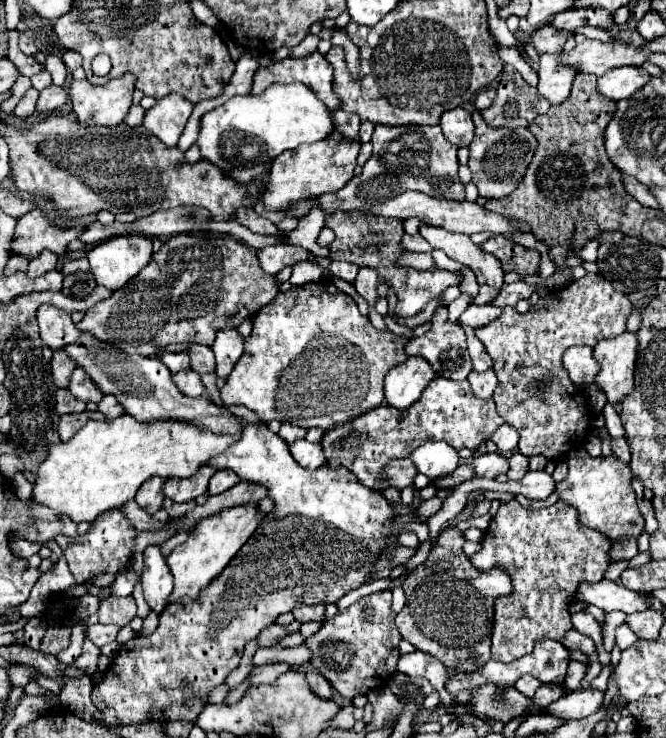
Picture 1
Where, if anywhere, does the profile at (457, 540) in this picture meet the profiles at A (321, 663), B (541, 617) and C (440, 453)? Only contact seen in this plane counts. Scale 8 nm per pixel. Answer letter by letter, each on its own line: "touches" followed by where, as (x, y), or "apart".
A: touches (396, 626)
B: touches (496, 599)
C: apart

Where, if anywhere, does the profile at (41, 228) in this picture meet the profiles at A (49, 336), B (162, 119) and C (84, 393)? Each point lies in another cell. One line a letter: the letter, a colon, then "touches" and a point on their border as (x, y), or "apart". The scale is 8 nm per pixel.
A: apart
B: apart
C: apart

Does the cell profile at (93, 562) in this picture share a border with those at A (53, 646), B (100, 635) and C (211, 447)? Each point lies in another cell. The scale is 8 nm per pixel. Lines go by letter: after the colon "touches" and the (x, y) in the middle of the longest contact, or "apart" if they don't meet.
A: apart
B: apart
C: touches (104, 513)

